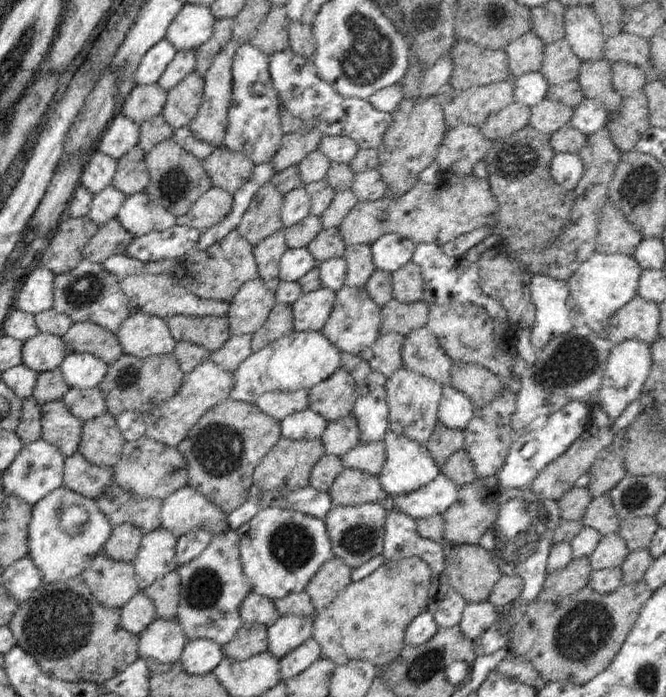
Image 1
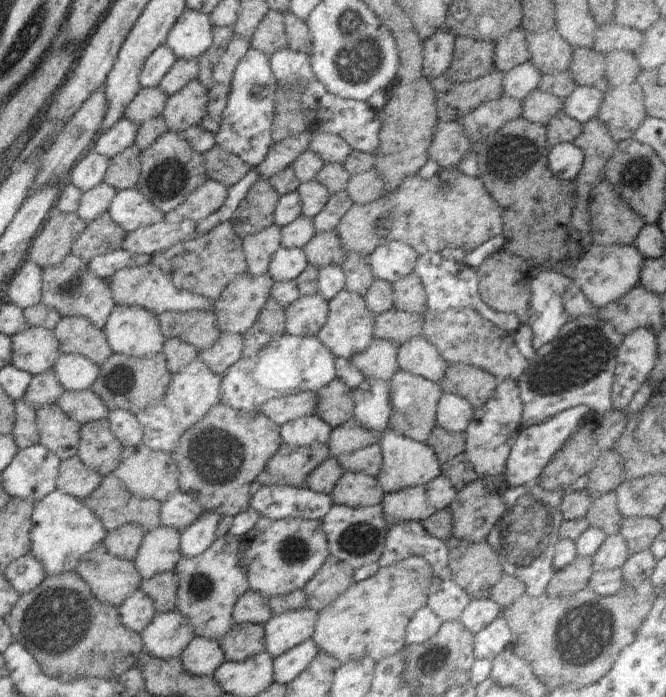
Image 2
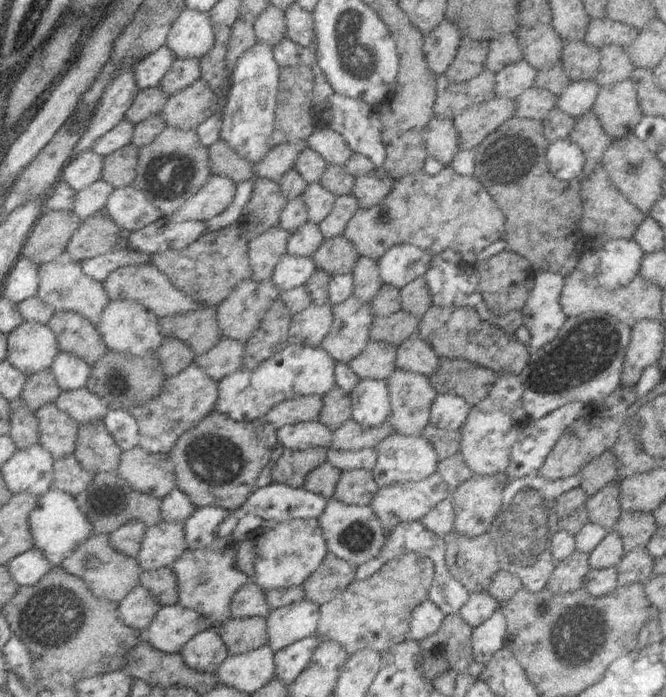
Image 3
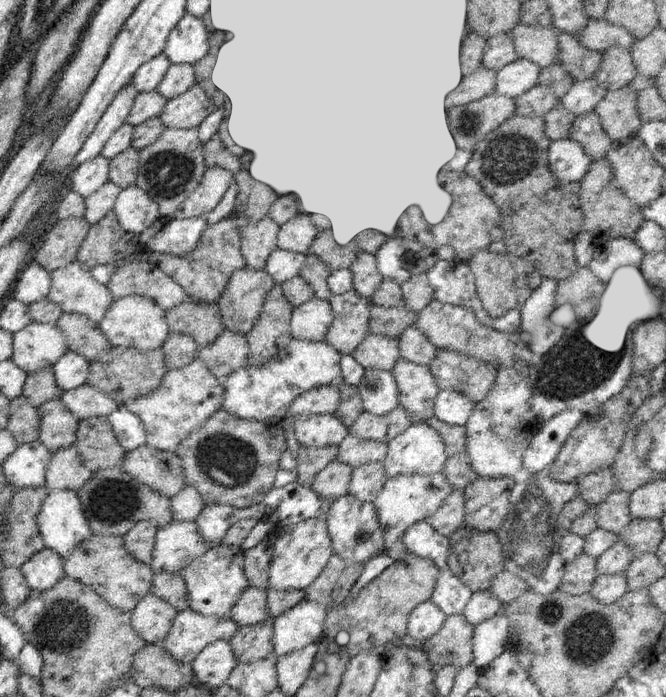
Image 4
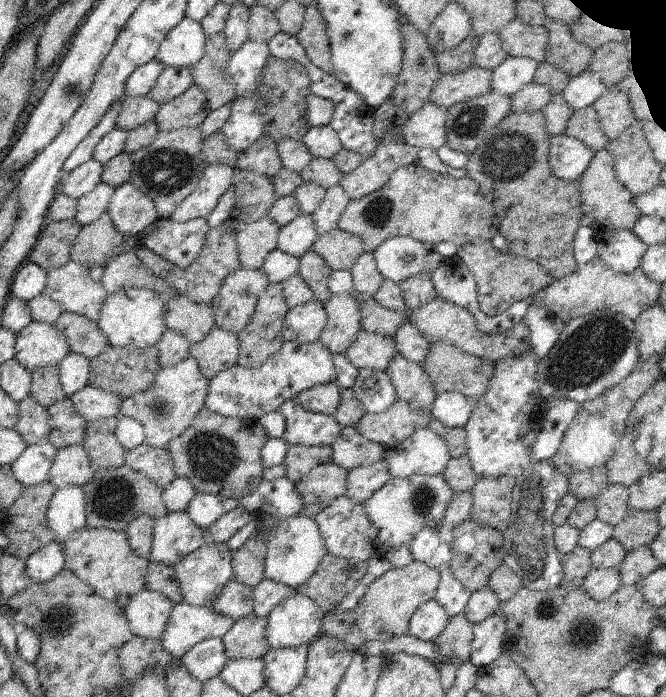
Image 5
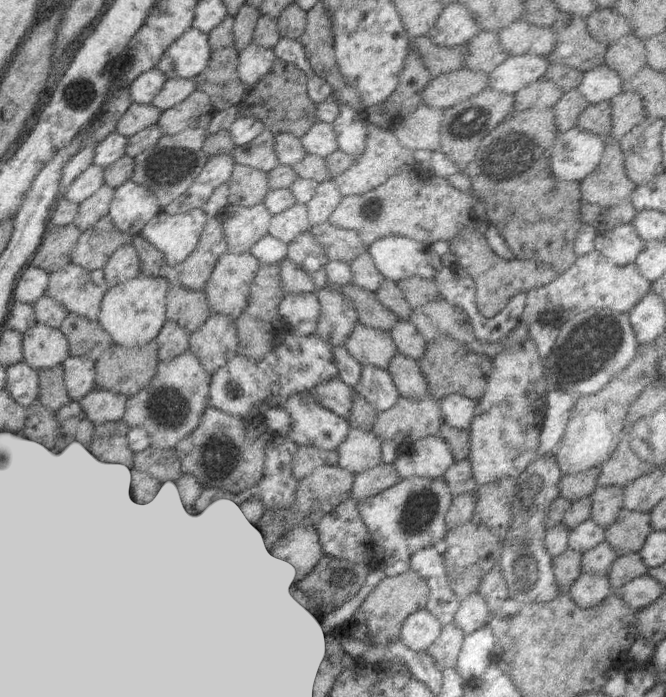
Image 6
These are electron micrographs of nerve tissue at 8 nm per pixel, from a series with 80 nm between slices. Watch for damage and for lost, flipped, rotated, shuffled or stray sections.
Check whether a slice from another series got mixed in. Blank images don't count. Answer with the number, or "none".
none

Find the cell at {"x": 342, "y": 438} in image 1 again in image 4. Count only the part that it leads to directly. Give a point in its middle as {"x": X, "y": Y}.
{"x": 386, "y": 428}

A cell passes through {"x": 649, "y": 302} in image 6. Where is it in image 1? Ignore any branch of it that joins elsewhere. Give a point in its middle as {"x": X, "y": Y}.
{"x": 629, "y": 363}

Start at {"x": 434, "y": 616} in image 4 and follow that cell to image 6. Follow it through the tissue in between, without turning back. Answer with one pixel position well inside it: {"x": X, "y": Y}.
{"x": 419, "y": 631}

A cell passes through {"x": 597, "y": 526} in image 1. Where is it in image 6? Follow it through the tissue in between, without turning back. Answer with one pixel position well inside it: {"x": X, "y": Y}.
{"x": 606, "y": 505}

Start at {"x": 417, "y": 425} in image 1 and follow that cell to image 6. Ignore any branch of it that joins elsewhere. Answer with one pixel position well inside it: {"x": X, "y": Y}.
{"x": 409, "y": 380}

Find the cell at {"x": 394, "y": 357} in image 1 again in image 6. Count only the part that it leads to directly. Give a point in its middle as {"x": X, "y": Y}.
{"x": 369, "y": 347}

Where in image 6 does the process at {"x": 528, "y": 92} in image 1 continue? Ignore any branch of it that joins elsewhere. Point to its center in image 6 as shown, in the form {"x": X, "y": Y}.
{"x": 517, "y": 73}

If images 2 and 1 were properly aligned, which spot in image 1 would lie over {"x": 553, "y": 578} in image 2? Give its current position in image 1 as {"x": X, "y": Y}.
{"x": 552, "y": 577}

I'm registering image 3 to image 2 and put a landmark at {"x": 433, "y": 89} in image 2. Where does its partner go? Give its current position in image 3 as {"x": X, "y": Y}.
{"x": 432, "y": 93}

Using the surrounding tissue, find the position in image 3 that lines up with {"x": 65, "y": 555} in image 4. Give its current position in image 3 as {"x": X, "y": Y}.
{"x": 59, "y": 549}

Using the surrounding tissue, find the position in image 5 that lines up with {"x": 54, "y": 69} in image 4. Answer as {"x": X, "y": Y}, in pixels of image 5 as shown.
{"x": 49, "y": 72}

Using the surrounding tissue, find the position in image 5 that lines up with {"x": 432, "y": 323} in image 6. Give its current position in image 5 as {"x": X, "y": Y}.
{"x": 433, "y": 320}

